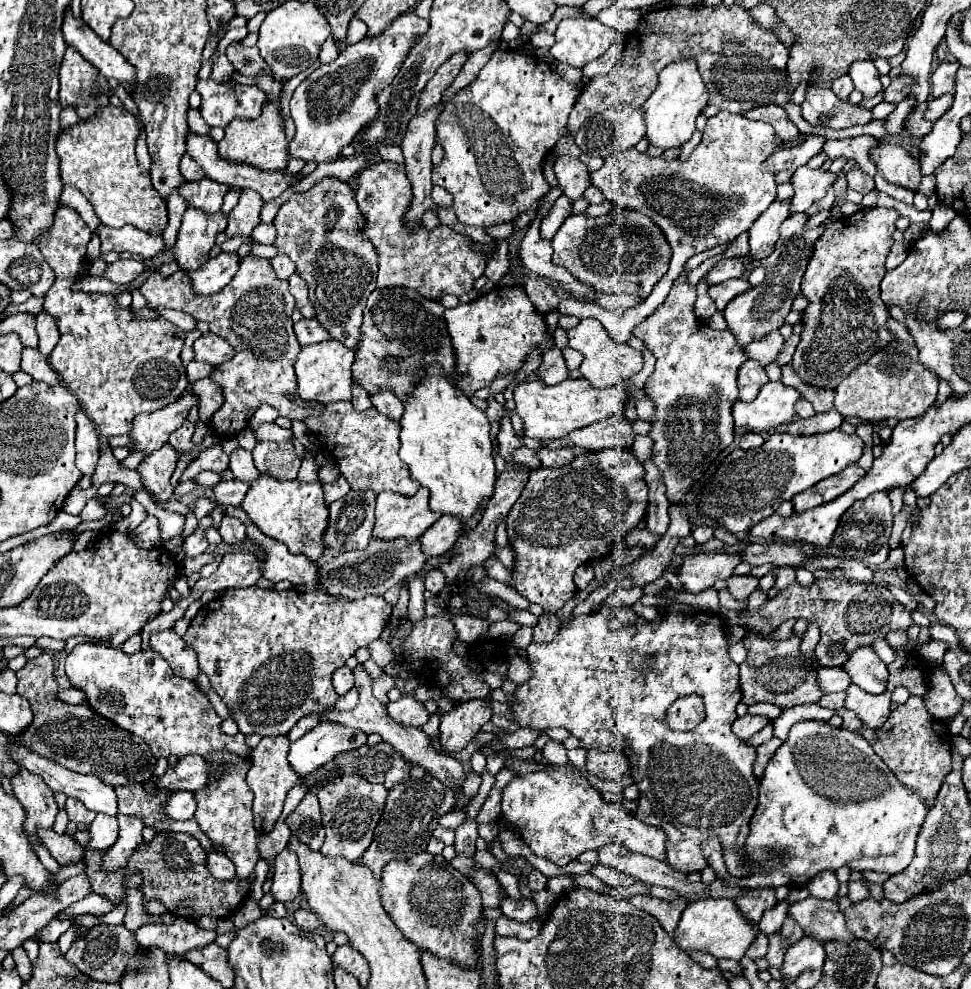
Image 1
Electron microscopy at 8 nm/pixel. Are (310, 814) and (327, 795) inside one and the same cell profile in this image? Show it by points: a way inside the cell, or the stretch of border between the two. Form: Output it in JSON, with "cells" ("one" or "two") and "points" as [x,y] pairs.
{"cells":"two","points":[[314,791],[316,797],[318,797],[318,801],[320,804],[321,820],[325,831],[325,841],[322,845],[322,848],[319,851]]}

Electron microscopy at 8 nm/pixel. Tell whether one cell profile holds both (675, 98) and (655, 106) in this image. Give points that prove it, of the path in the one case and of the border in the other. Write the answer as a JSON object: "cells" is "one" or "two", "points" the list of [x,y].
{"cells":"one","points":[[665,109]]}

